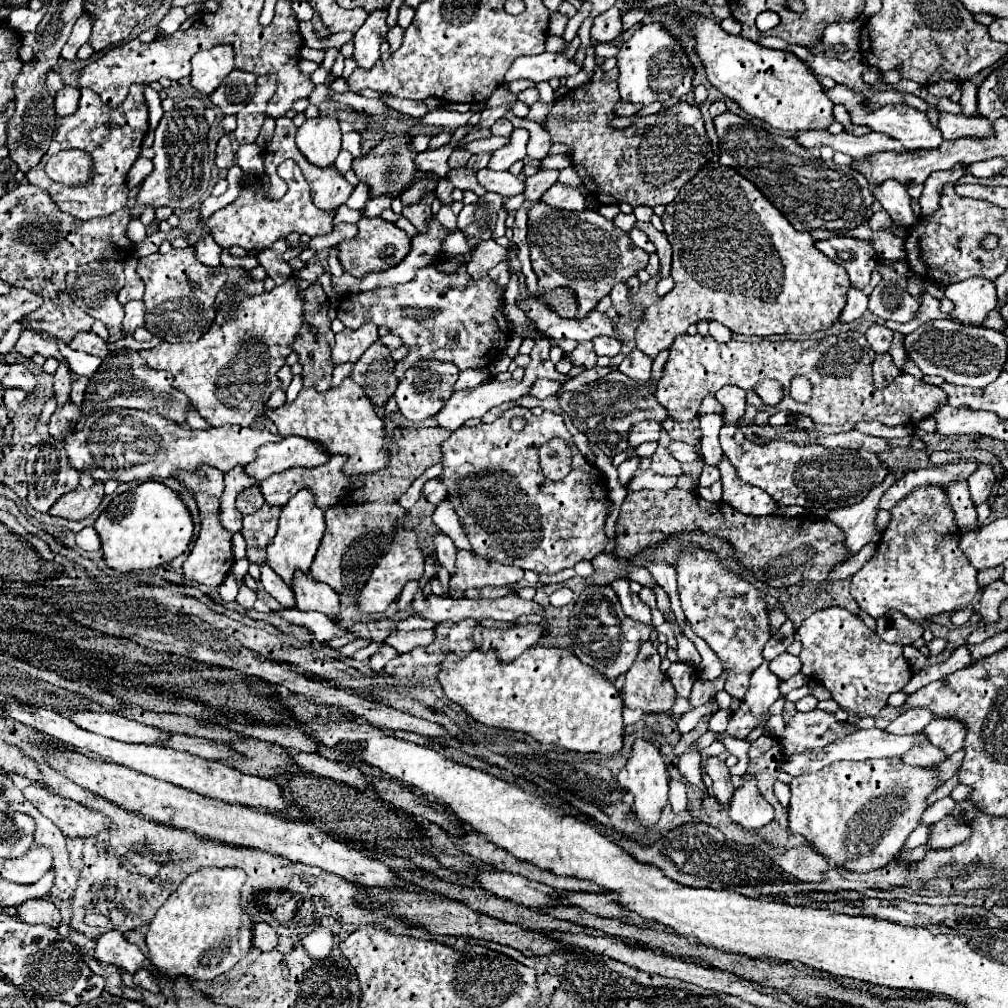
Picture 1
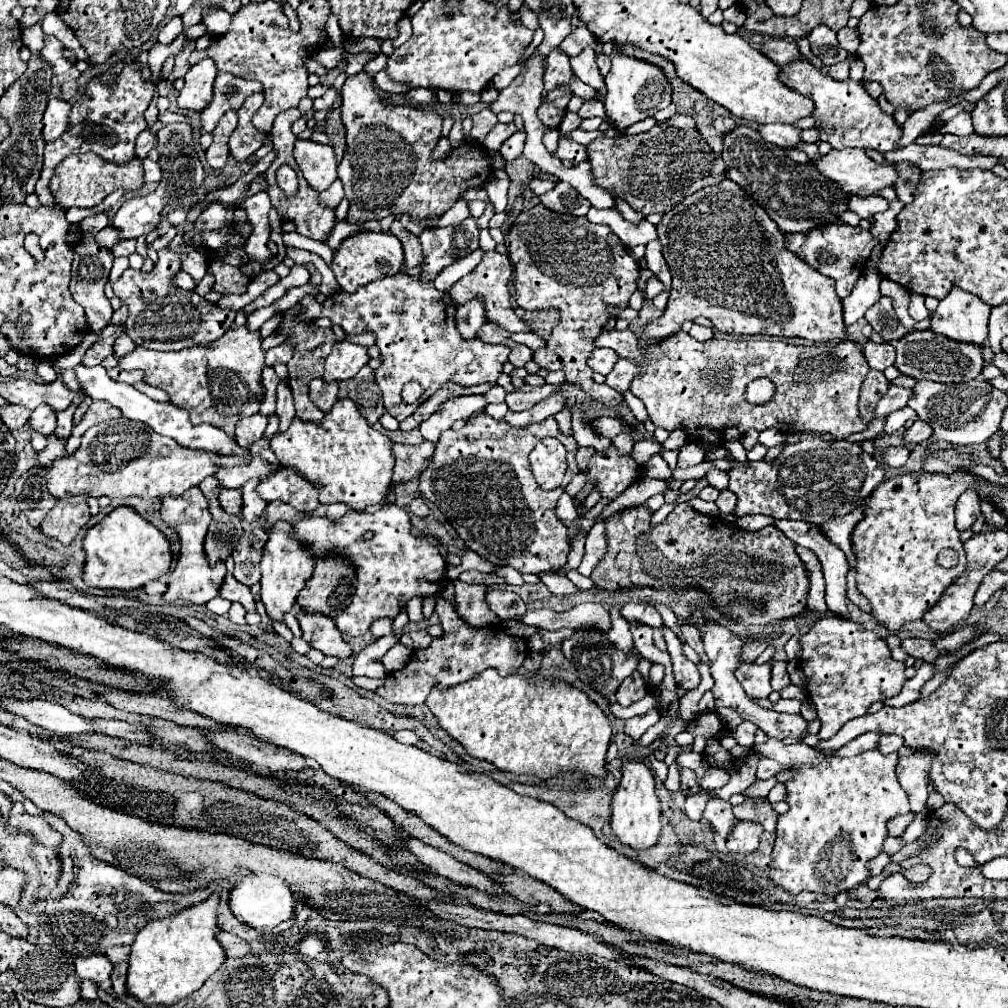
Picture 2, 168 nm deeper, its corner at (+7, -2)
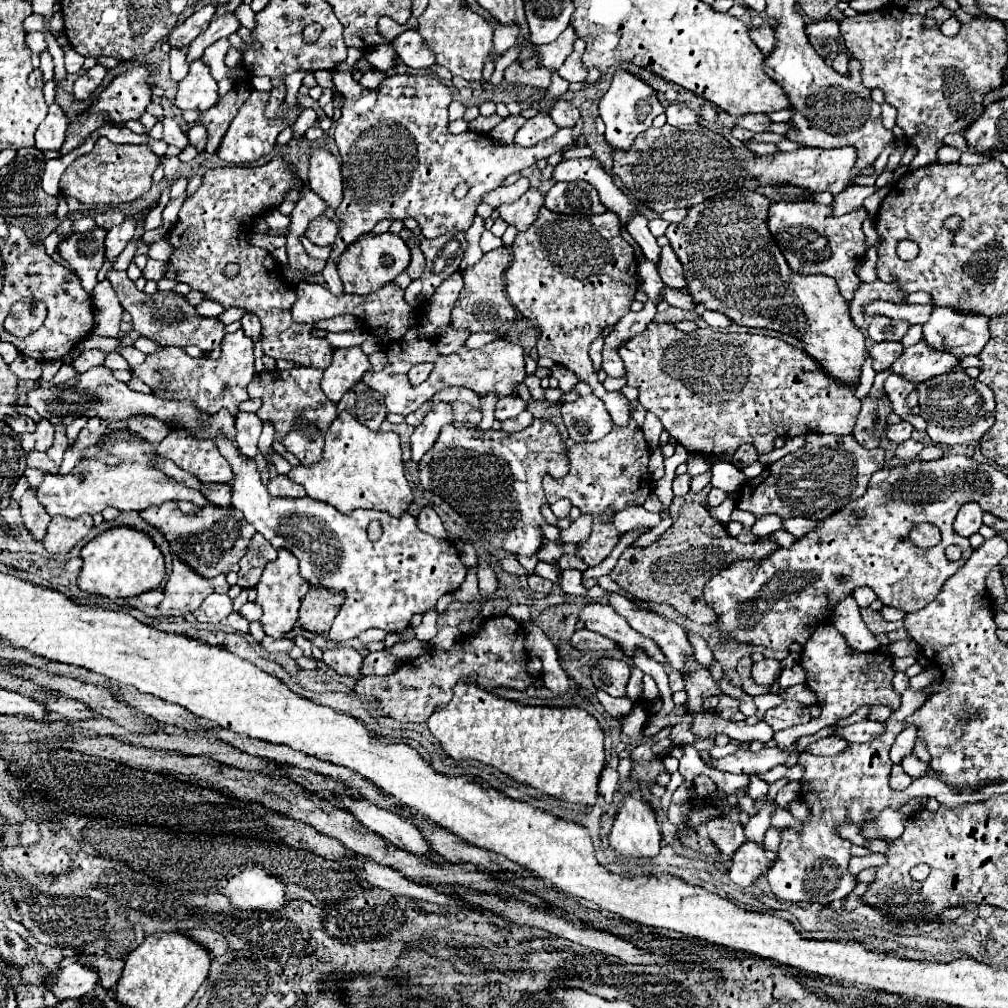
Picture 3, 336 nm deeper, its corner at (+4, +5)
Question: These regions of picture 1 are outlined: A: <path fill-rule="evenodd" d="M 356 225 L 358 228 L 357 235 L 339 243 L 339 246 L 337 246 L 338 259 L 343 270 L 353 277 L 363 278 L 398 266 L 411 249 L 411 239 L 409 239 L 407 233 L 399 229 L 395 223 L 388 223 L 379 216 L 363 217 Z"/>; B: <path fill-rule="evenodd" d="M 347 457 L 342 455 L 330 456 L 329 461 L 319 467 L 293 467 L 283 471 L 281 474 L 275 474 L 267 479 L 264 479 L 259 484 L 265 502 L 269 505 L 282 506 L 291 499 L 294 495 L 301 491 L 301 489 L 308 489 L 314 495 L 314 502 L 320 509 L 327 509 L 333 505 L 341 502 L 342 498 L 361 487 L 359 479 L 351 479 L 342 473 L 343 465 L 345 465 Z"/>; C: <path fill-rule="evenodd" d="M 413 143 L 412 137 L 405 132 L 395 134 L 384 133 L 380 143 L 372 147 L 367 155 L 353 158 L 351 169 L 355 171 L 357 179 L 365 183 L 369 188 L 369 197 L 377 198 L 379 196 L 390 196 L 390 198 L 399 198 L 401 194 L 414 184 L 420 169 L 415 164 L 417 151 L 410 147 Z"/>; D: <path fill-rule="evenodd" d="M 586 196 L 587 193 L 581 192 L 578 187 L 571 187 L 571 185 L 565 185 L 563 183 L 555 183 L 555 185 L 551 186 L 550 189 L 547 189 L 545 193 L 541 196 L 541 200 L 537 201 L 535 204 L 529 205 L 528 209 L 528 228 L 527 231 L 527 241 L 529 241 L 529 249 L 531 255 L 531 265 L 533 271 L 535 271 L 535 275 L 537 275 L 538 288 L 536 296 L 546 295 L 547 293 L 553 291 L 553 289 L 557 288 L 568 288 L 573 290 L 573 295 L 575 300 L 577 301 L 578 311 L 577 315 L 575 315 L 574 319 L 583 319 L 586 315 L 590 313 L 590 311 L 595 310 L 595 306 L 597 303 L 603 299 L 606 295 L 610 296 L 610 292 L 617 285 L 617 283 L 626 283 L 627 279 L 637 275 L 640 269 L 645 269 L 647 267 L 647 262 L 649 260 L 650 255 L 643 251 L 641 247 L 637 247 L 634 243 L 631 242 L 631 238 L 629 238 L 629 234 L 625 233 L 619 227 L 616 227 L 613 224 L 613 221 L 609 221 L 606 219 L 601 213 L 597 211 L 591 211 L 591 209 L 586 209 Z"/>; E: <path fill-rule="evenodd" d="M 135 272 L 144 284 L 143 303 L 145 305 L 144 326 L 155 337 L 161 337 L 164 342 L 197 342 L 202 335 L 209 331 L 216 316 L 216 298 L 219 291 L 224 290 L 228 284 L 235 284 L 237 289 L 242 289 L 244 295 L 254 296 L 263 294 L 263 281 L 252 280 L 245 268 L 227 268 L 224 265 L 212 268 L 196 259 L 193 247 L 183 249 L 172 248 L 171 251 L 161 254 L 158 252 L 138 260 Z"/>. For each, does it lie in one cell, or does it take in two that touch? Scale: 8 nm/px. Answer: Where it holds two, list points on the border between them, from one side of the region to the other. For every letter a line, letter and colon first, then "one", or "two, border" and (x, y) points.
A: one
B: one
C: one
D: two, border (539, 200), (561, 209), (573, 211), (585, 209)
E: one

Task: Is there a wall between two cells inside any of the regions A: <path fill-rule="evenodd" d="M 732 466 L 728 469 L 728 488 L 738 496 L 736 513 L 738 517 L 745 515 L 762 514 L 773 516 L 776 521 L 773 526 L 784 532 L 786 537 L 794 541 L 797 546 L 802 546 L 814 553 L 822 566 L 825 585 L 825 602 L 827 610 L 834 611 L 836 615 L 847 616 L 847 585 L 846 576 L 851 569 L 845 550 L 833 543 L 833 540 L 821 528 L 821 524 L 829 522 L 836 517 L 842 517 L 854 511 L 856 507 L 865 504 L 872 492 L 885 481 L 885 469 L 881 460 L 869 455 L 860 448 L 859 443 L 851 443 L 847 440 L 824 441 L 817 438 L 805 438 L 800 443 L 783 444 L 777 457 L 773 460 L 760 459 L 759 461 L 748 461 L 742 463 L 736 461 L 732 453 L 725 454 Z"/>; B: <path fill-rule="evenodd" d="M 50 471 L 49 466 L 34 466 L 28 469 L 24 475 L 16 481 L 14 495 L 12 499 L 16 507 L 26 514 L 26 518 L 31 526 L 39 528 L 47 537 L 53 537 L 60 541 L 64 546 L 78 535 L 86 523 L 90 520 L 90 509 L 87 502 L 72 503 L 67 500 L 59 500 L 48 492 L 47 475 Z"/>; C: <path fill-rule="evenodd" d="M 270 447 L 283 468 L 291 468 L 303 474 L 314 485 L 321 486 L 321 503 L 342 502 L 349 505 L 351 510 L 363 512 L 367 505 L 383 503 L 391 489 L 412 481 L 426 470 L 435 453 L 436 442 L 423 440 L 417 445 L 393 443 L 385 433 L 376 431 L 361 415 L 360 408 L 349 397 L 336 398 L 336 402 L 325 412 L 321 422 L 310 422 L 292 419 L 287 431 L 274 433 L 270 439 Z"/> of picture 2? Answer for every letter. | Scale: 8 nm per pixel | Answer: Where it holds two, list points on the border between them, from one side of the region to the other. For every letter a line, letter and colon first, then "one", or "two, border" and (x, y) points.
A: two, border (776, 520), (781, 518), (801, 519), (814, 521), (820, 525)
B: two, border (59, 500), (46, 513), (46, 516), (38, 525), (39, 527)
C: two, border (393, 443), (391, 450), (394, 464), (392, 482), (390, 484), (392, 488)

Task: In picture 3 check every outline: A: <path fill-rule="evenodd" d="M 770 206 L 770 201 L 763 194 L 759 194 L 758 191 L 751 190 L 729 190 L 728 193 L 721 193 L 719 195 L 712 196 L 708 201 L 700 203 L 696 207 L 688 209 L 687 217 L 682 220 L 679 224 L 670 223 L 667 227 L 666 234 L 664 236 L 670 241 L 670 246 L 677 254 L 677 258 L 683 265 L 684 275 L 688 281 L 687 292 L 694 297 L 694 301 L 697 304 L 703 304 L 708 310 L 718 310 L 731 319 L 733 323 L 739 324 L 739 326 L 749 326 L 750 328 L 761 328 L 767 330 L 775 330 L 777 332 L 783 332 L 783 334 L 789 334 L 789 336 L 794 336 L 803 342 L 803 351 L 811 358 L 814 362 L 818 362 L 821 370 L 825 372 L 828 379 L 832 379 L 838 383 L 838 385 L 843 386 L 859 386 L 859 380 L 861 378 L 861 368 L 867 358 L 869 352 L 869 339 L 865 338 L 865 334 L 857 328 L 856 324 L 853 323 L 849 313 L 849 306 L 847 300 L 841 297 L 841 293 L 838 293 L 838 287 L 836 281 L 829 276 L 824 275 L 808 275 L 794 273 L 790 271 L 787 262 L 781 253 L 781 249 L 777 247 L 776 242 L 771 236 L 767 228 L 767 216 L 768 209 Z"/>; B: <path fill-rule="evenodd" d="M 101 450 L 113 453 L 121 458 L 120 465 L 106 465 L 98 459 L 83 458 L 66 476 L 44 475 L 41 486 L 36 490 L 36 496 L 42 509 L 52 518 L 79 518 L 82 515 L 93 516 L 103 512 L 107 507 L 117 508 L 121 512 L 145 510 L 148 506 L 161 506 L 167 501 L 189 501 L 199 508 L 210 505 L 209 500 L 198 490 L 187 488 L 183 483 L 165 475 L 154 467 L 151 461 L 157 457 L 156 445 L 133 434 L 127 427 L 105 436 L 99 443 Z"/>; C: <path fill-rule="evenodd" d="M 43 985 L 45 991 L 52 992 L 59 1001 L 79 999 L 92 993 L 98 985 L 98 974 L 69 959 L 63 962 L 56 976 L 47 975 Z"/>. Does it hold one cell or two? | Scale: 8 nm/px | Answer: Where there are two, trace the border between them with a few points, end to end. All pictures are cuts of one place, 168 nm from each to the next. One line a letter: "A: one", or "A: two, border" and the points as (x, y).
A: one
B: one
C: one

